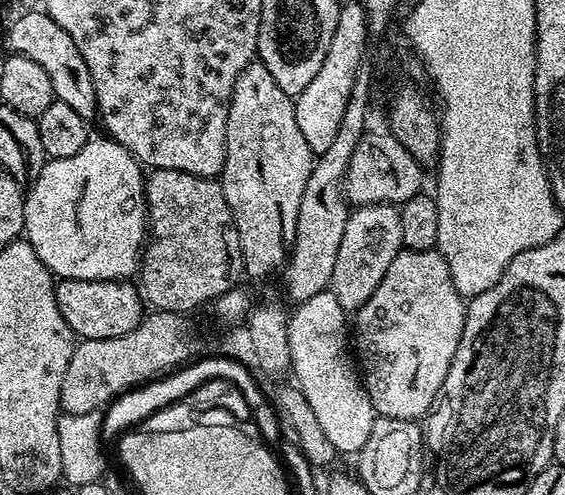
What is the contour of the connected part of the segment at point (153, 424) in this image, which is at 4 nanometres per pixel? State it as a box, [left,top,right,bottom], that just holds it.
[125,379,261,442]

